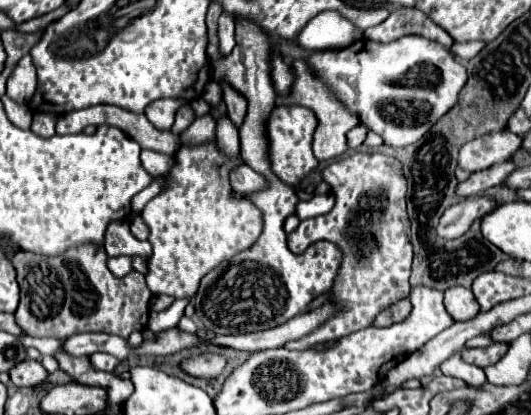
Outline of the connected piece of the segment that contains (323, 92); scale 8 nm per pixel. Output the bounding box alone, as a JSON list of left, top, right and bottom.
[275,74,361,160]

